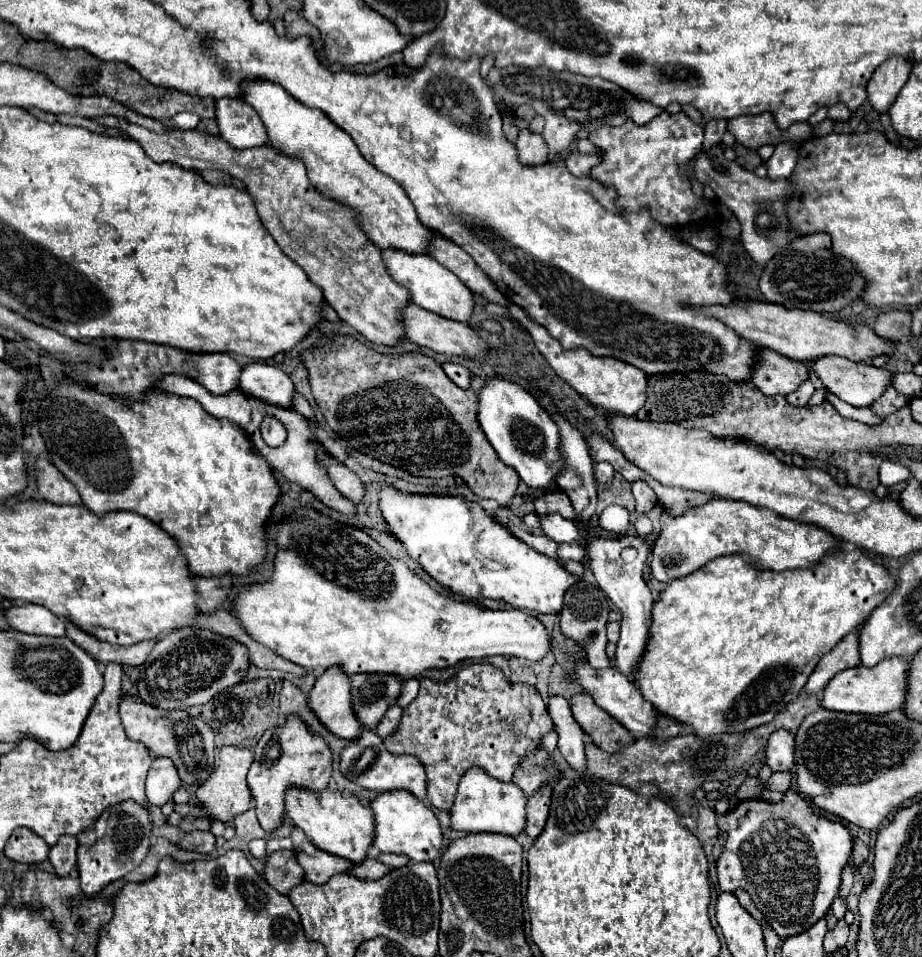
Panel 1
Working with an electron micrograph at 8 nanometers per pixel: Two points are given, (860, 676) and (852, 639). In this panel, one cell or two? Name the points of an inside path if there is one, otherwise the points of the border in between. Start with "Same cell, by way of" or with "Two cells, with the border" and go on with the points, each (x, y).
Two cells, with the border (820, 697), (824, 687), (834, 675), (840, 674), (842, 671), (852, 667), (858, 667), (861, 664)

